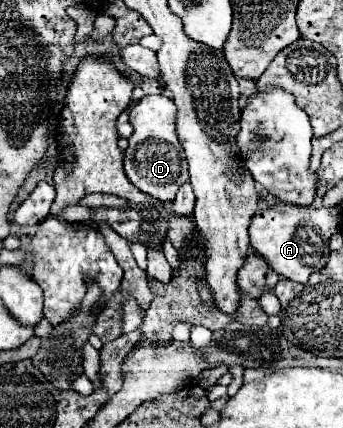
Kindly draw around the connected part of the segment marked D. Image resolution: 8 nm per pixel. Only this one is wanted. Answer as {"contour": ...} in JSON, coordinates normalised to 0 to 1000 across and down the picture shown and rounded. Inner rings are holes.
{"contour":[[[429,222],[405,241],[382,241],[382,287],[394,297],[364,348],[364,400],[376,423],[464,470],[504,470],[522,437],[551,423],[545,371],[510,306],[516,250],[475,222]]]}

